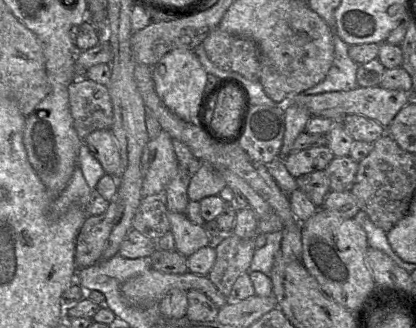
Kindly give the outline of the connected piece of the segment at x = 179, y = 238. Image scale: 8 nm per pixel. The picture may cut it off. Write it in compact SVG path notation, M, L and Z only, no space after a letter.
M168 212L168 219L175 241L175 250L185 257L210 245L210 238L203 226L193 224L185 213Z

